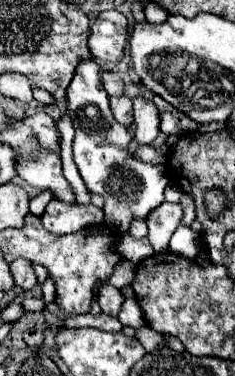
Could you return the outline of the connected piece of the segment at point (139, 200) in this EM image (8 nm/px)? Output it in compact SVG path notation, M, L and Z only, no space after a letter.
M82 59L66 91L68 111L76 129L74 161L86 187L106 199L106 221L116 225L120 231L128 231L132 219L146 219L146 215L164 201L164 187L170 183L170 179L166 175L166 167L140 163L126 151L128 143L132 141L132 133L114 121L100 75L102 67L94 59Z

